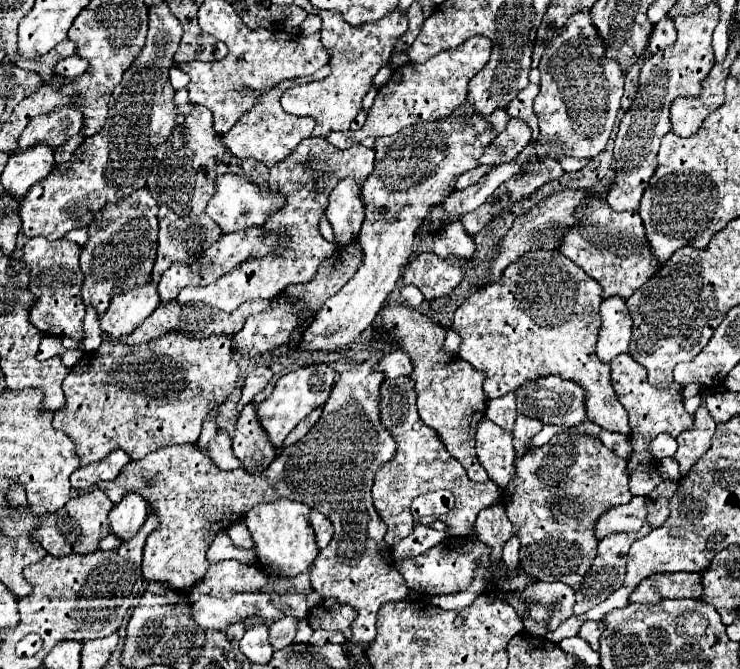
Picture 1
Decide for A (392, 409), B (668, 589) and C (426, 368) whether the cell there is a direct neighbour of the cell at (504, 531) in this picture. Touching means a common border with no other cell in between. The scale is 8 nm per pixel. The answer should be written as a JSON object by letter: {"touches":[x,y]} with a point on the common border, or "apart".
{"A":{"touches":[480,512]},"B":"apart","C":"apart"}

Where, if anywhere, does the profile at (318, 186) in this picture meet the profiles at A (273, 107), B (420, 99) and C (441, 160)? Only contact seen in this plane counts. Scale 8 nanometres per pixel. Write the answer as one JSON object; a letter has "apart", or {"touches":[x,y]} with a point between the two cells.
{"A":{"touches":[292,152]},"B":{"touches":[339,148]},"C":{"touches":[371,172]}}

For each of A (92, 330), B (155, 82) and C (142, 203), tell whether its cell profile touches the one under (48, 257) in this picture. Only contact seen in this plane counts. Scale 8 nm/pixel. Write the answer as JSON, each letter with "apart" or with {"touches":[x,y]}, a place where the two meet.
{"A":{"touches":[82,323]},"B":{"touches":[46,238]},"C":{"touches":[82,277]}}

